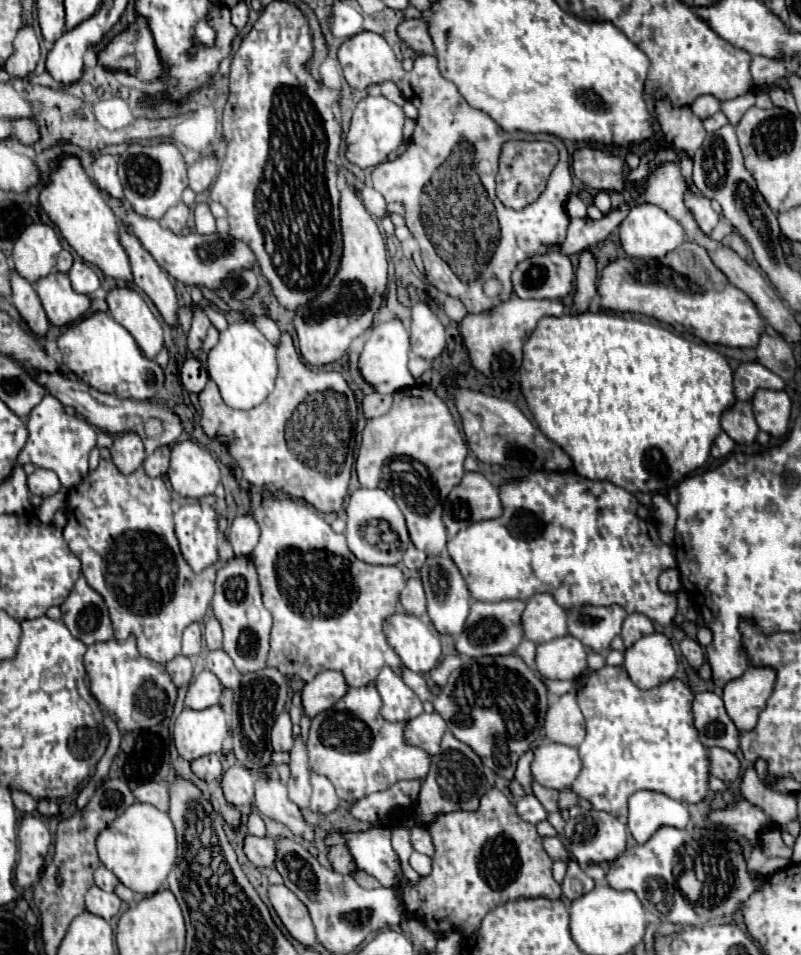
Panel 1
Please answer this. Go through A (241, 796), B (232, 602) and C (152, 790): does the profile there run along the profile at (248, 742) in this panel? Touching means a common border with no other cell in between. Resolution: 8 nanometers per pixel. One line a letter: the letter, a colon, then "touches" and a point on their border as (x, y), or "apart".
A: touches (244, 766)
B: touches (255, 671)
C: apart

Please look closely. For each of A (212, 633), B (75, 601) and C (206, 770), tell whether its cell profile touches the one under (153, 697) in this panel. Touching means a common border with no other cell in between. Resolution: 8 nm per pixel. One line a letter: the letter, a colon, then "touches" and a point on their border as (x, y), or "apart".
A: apart
B: touches (99, 642)
C: apart

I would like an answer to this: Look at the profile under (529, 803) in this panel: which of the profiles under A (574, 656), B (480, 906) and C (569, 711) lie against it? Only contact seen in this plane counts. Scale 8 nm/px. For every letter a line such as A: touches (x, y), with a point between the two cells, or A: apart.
A: apart
B: touches (521, 817)
C: apart

